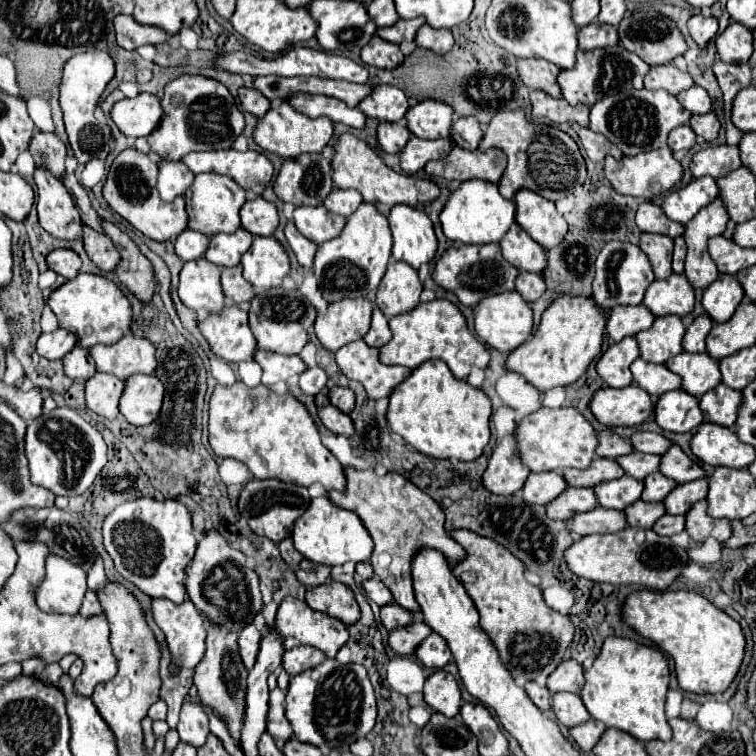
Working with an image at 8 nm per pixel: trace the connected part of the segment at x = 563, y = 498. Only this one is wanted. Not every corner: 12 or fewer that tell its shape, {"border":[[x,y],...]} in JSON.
{"border":[[567,487],[547,505],[547,517],[567,521],[595,509],[593,489]]}

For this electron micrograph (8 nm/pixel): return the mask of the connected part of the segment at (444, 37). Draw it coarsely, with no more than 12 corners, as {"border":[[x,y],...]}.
{"border":[[429,25],[417,31],[419,47],[437,55],[451,51],[455,43],[449,29]]}

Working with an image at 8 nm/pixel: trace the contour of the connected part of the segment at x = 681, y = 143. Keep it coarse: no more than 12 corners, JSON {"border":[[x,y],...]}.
{"border":[[689,125],[669,133],[671,151],[691,149],[695,133]]}

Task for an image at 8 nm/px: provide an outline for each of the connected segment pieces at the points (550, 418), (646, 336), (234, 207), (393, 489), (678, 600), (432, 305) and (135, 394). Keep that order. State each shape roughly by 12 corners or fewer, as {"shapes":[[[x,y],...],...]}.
{"shapes":[[[541,407],[515,431],[531,471],[587,469],[599,445],[575,407]],[[657,317],[637,333],[641,359],[665,363],[681,353],[685,323]],[[217,173],[185,193],[189,229],[213,237],[241,227],[245,189]],[[343,467],[329,501],[359,515],[375,575],[417,613],[409,567],[435,547],[465,551],[439,505],[401,473]],[[639,591],[623,615],[673,657],[683,691],[723,693],[741,625],[691,591]],[[447,299],[389,319],[381,363],[443,359],[457,379],[485,369],[487,347]],[[155,375],[125,381],[119,409],[131,425],[159,417],[165,387]]]}

